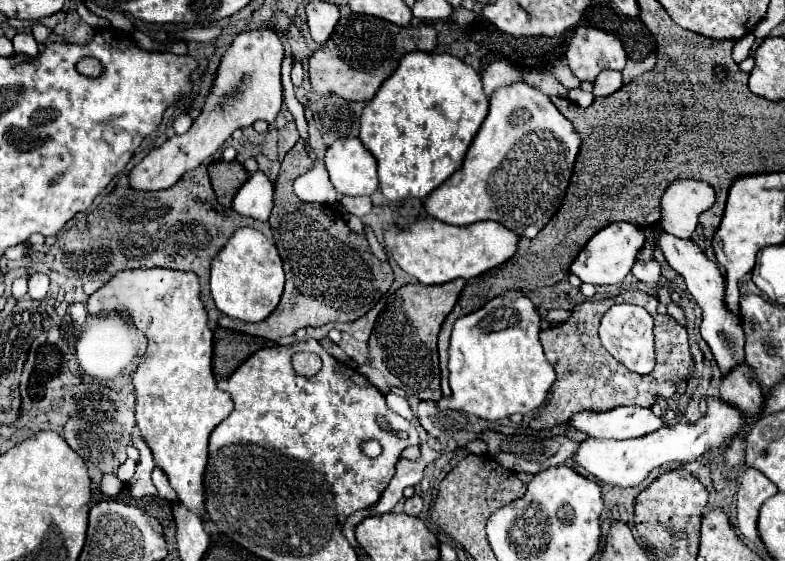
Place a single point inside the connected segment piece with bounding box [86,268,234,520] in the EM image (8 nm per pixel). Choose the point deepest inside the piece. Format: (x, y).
(177, 403)

